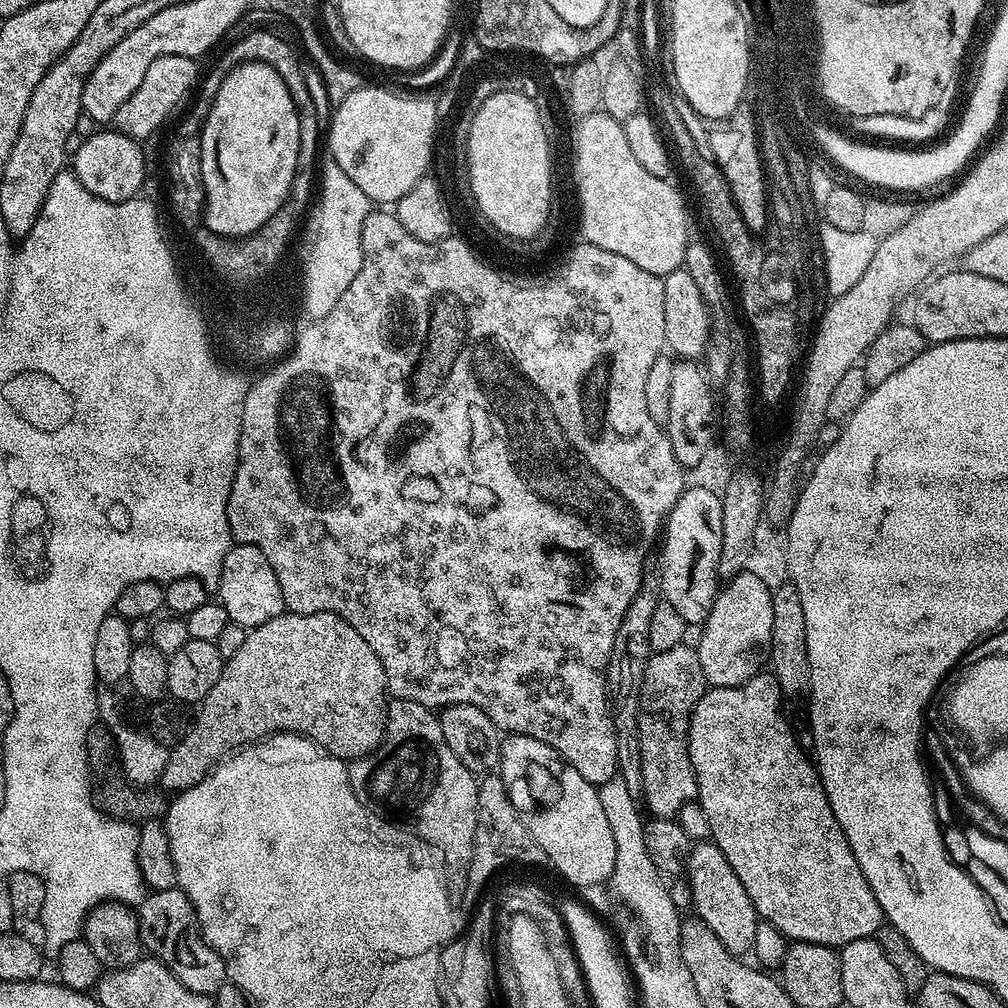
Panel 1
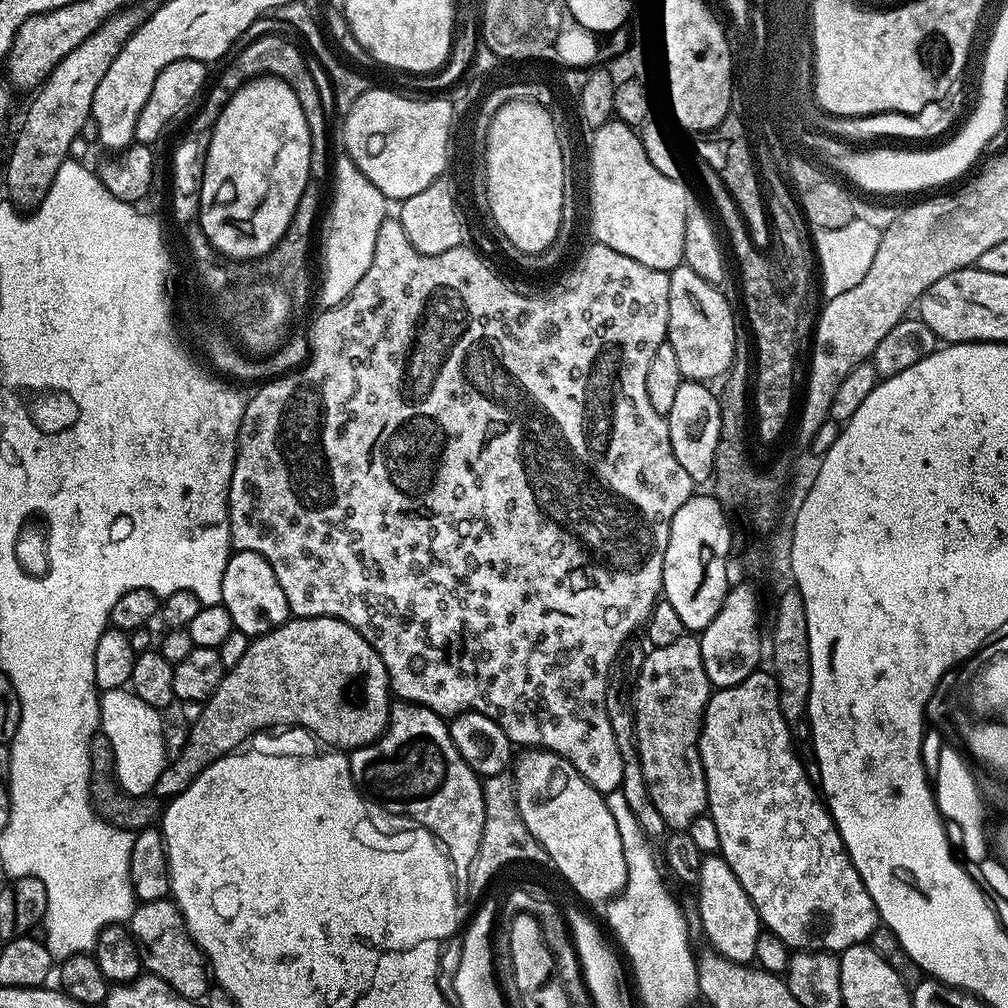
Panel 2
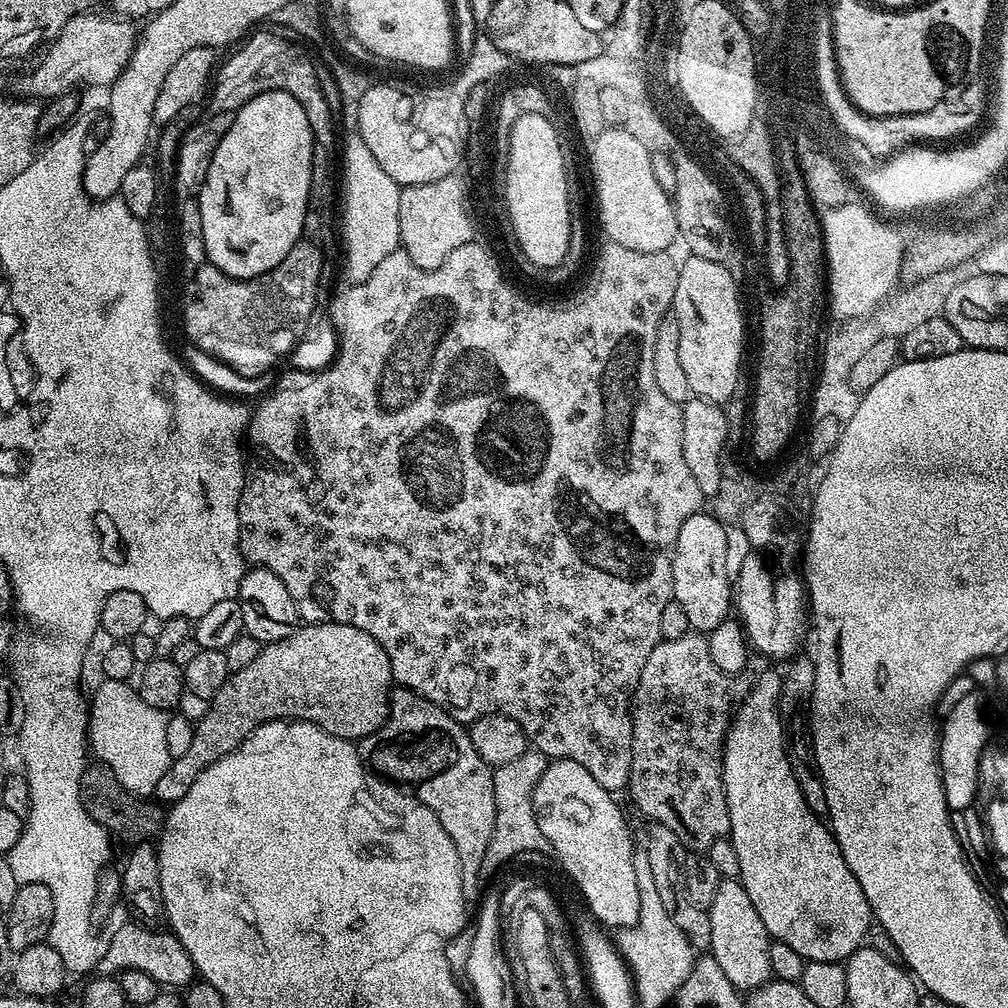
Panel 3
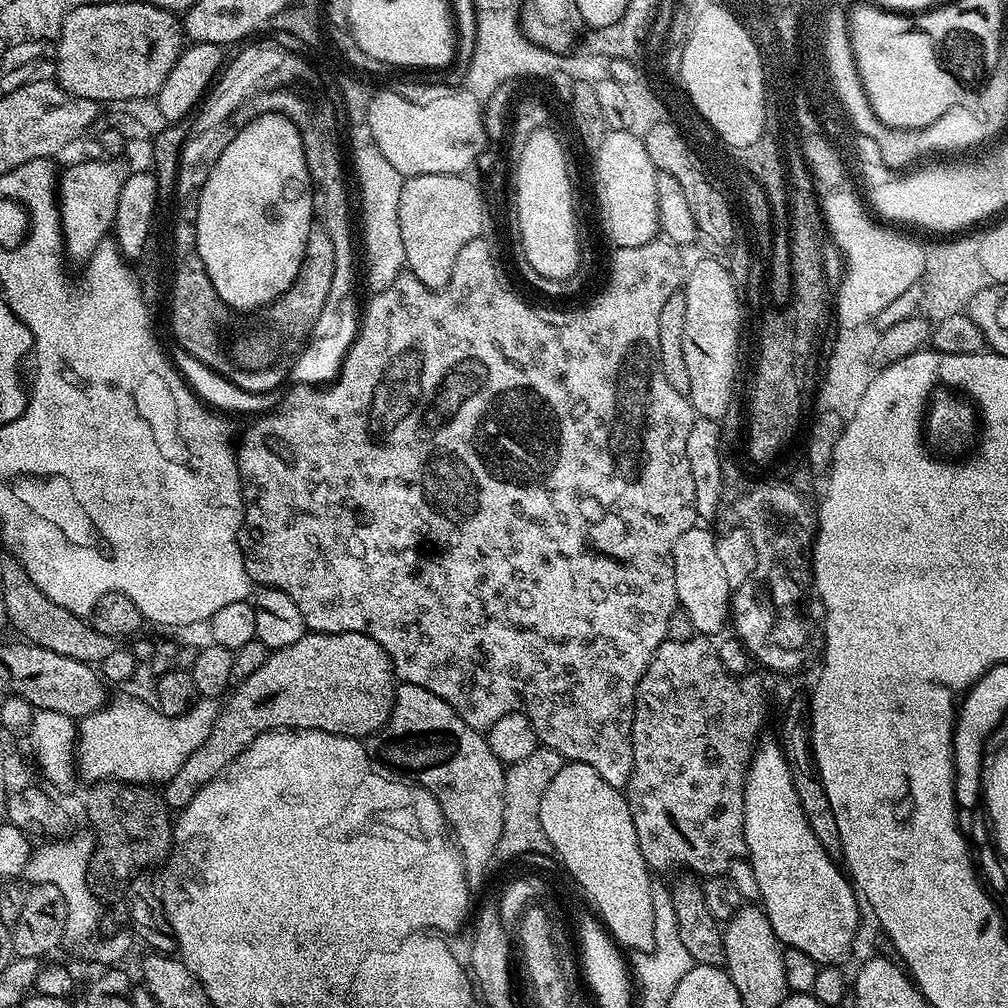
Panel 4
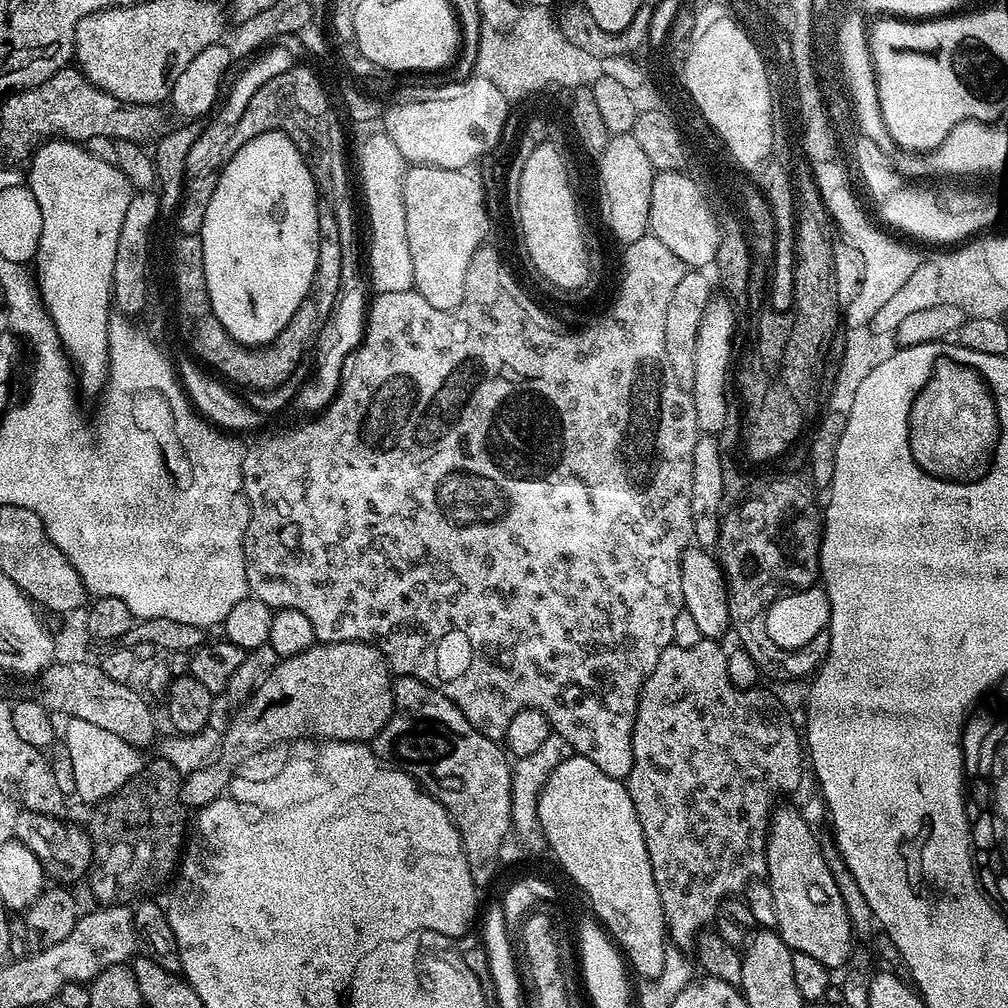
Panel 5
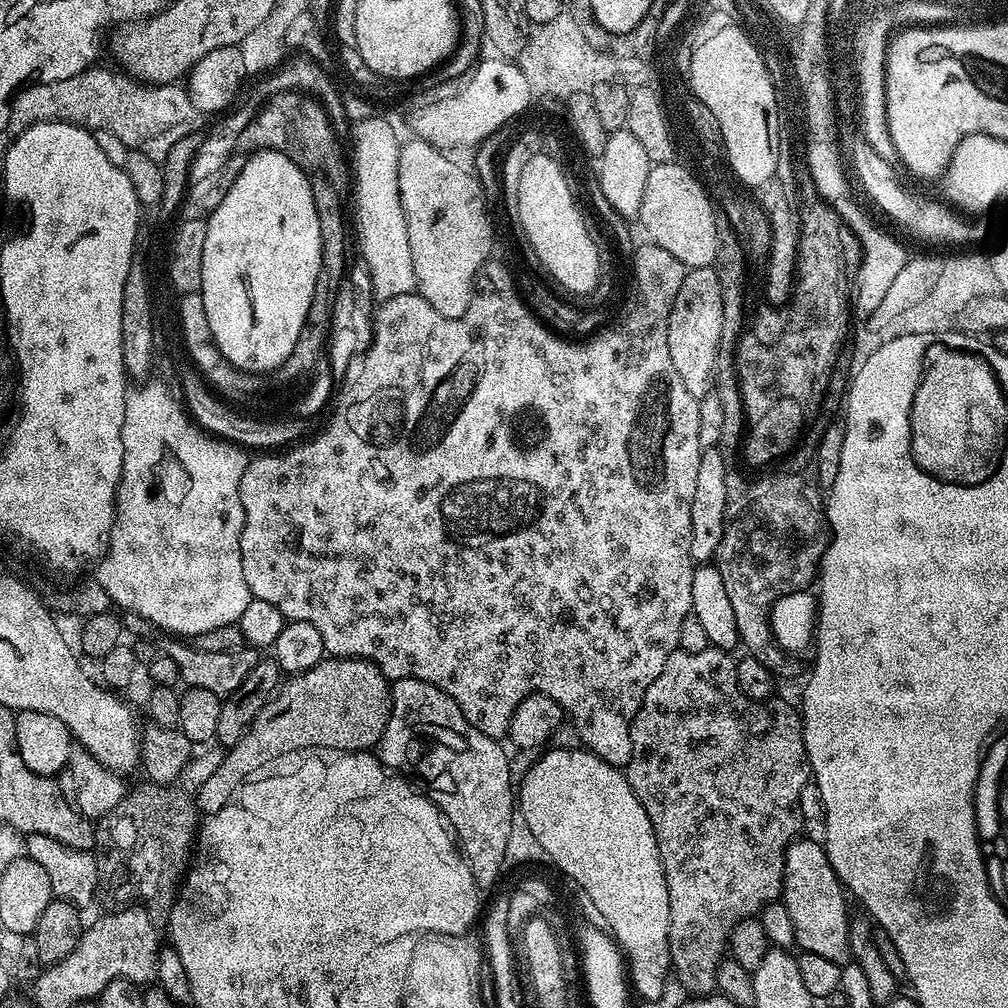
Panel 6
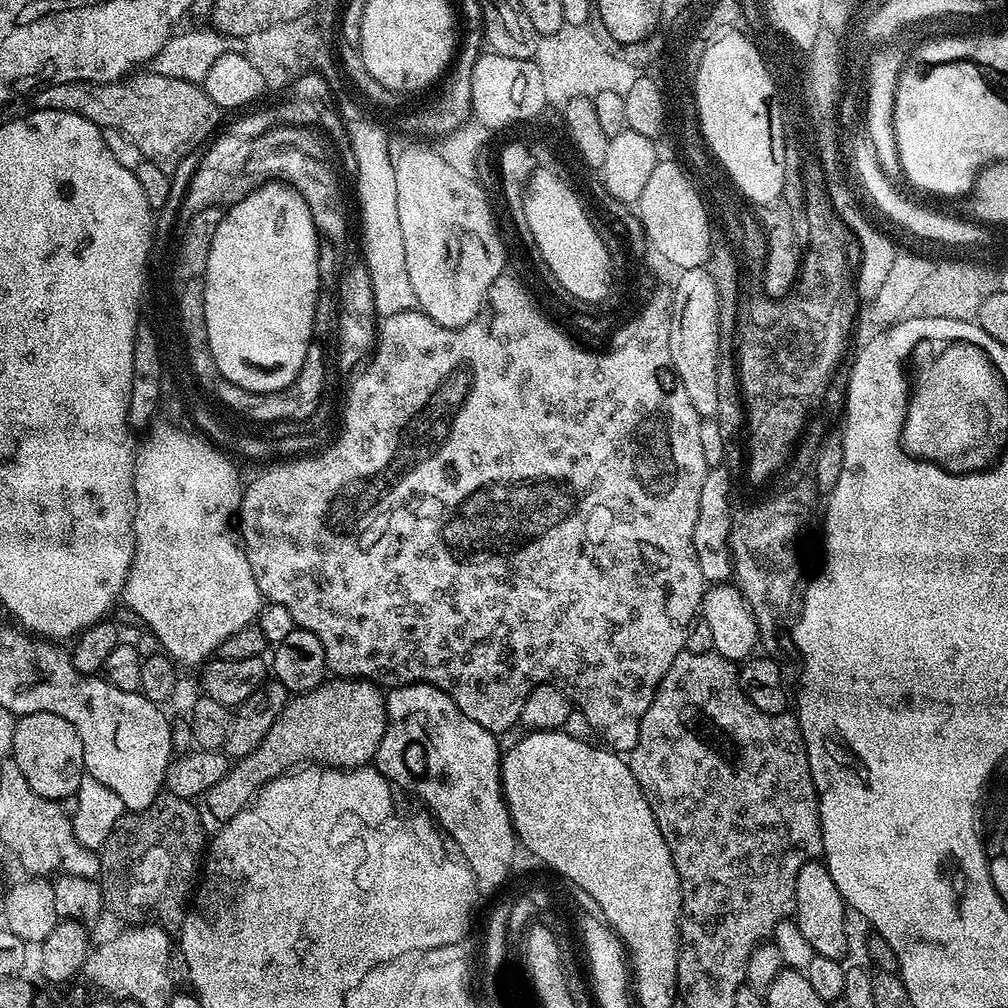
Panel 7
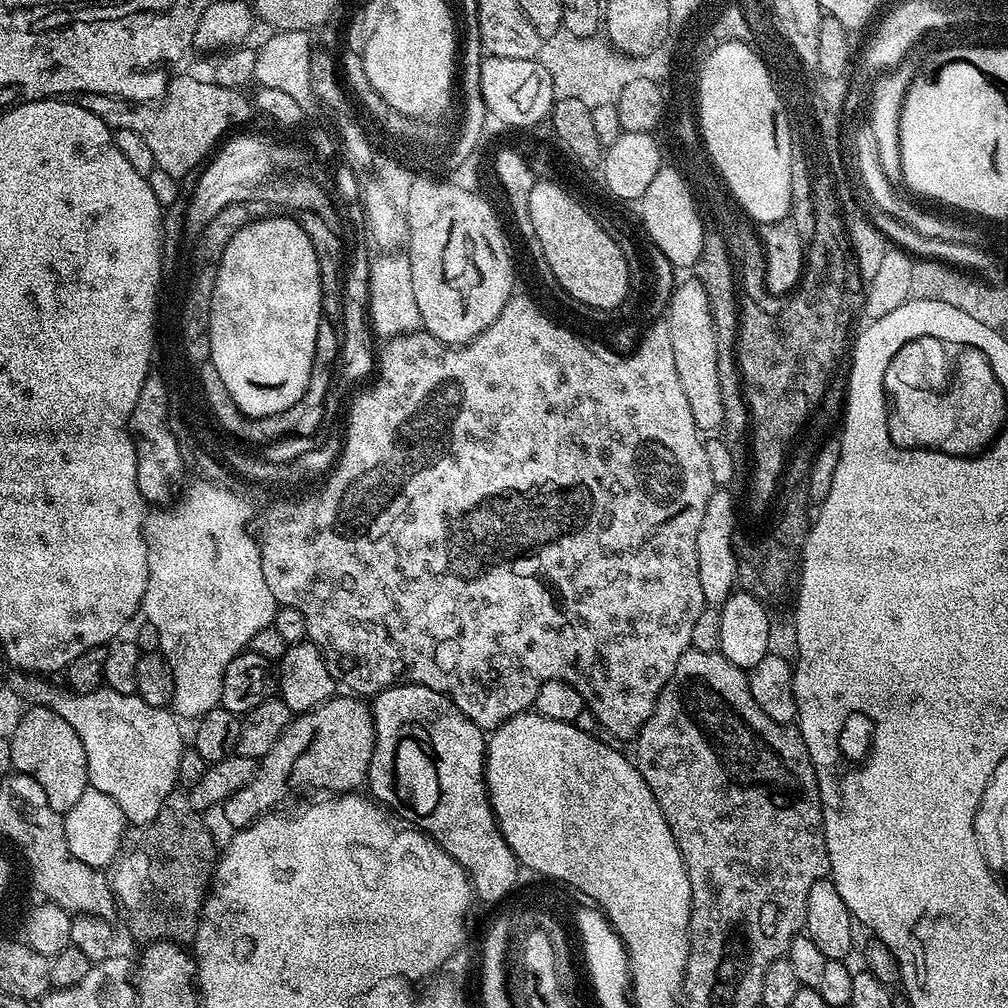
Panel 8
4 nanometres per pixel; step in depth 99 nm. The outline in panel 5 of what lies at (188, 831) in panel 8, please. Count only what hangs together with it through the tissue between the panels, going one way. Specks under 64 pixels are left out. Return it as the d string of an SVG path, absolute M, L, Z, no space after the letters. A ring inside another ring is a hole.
M149 759L140 772L130 778L130 782L91 809L92 817L86 828L92 839L92 864L86 883L92 887L92 896L97 900L97 905L124 906L129 903L128 896L140 898L152 894L159 884L169 883L170 877L177 871L186 844L186 809L180 797L181 779L181 772L169 760Z

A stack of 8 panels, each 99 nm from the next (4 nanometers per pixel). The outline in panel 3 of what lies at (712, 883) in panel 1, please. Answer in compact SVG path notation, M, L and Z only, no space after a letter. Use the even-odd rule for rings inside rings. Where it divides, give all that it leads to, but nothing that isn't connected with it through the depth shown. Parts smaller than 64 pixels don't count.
M721 879L714 898L707 905L710 922L710 954L722 966L722 974L730 978L730 982L738 990L761 988L773 979L770 970L770 937L766 926L762 926L762 918L758 918L758 910L750 902L750 894L740 884L739 879Z

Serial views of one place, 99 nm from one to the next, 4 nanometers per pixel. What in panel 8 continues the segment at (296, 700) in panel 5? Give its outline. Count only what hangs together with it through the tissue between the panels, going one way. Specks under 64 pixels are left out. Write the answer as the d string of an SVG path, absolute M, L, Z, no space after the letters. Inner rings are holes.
M355 694L340 695L333 695L331 700L293 718L282 730L278 742L274 742L274 750L258 761L252 780L224 800L222 811L229 829L249 828L255 820L271 813L279 800L299 788L321 788L324 794L343 794L356 792L359 784L367 781L376 741L372 710Z

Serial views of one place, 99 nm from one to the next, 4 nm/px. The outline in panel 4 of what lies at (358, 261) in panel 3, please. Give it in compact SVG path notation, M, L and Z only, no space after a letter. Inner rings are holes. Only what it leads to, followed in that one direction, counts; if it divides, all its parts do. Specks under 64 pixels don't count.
M365 142L356 152L356 180L360 183L360 208L364 211L364 244L362 240L362 252L368 255L368 289L369 293L381 292L386 290L386 286L390 286L390 282L394 282L394 278L398 278L405 271L404 251L402 250L402 230L398 226L398 194L402 194L402 186L405 177L400 175L398 170L394 170L394 166L390 166L390 162L386 162L386 158L382 155L382 150L378 150L378 146L371 142Z

